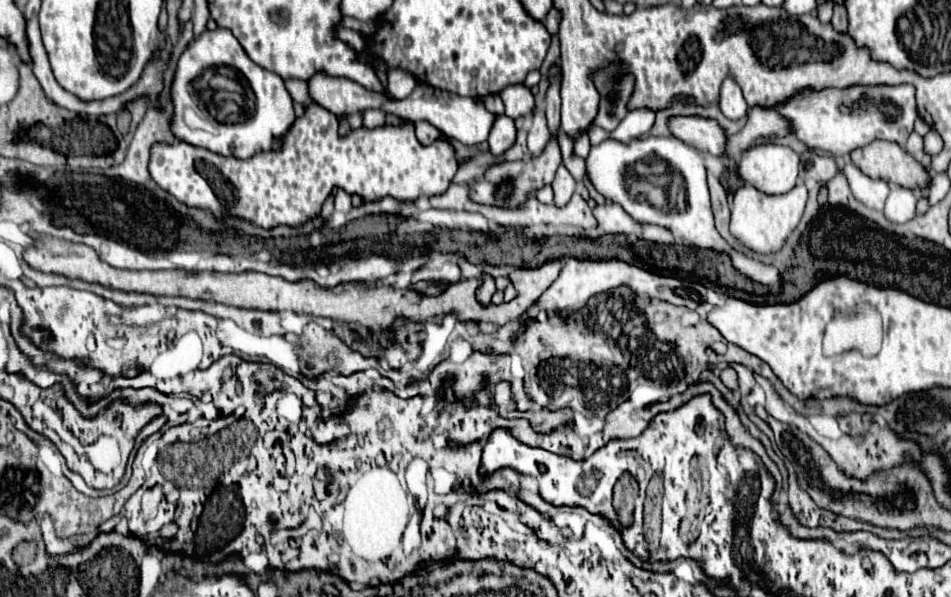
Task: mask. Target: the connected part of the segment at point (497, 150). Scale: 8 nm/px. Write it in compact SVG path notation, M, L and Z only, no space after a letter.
M505 114L497 116L497 120L495 120L493 128L491 128L489 140L487 140L489 152L493 156L501 156L503 152L507 152L513 146L515 136L517 136L517 130L515 130L513 120L509 116L505 116Z

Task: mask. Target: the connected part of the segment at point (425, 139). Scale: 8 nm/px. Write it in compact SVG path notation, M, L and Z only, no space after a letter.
M415 122L415 136L421 144L425 144L425 146L433 144L439 138L439 134L441 132L435 126L431 126L429 122Z

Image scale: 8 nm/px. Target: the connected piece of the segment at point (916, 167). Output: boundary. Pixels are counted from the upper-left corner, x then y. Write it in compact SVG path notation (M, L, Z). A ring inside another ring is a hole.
M875 140L865 148L853 150L851 160L869 178L893 182L909 190L925 188L929 180L929 174L925 172L925 168L893 142Z

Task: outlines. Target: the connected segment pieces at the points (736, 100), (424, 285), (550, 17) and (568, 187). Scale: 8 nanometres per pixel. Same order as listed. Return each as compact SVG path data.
M727 78L721 86L721 98L719 98L719 108L729 120L739 120L747 114L747 102L741 94L741 88L735 84L733 78Z
M421 280L421 282L409 284L407 288L413 290L413 292L417 292L417 294L423 294L423 296L433 296L443 292L447 286L449 286L447 280Z
M553 6L545 19L546 28L552 36L558 32L560 21L561 14L559 14L559 11Z
M563 164L557 168L557 174L555 174L555 180L551 182L551 186L553 186L553 194L555 194L555 206L565 206L575 192L575 180Z

